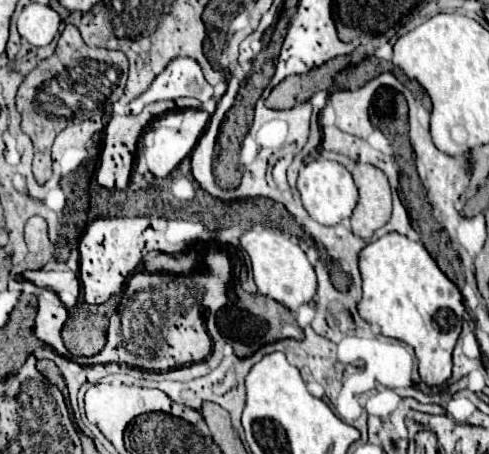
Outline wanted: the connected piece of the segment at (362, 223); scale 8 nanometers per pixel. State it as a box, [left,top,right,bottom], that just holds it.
[351,164,391,240]

